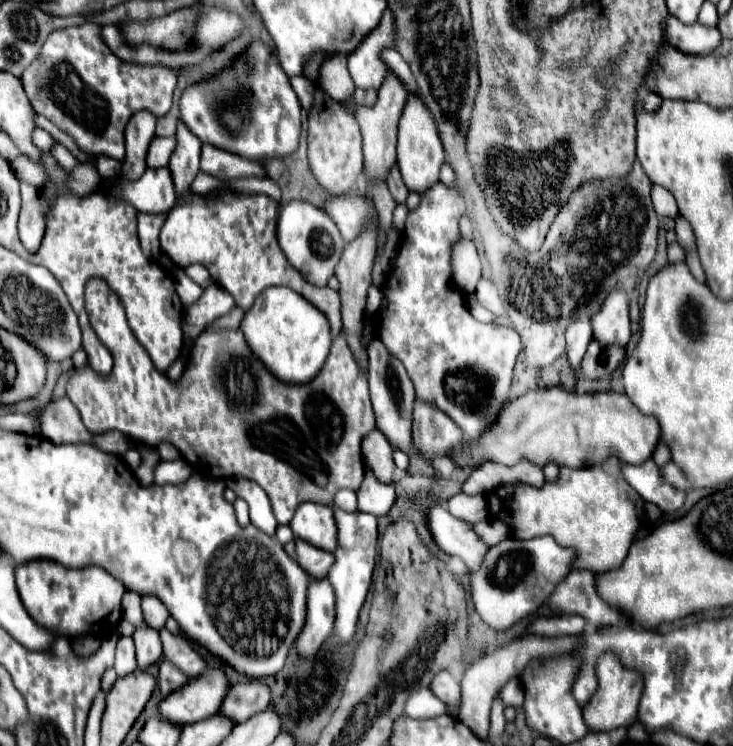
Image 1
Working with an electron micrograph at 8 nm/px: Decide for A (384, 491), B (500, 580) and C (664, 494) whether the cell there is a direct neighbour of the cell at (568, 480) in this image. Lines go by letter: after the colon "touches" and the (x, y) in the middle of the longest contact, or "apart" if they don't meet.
A: apart
B: touches (554, 540)
C: touches (630, 485)

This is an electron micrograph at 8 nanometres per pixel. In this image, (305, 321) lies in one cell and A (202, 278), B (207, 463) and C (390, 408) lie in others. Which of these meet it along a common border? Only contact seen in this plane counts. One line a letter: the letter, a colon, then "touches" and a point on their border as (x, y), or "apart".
A: apart
B: touches (270, 370)
C: apart

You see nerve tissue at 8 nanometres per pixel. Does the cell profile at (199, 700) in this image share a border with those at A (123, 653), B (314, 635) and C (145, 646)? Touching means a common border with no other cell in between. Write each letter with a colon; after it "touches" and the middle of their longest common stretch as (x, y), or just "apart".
A: apart
B: apart
C: apart

